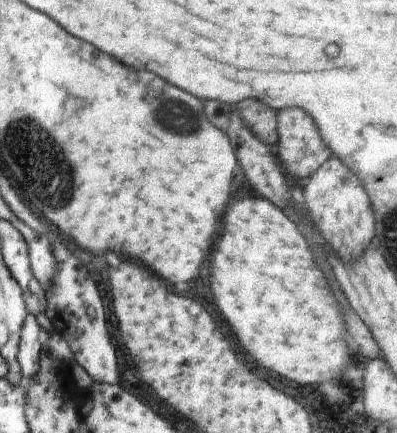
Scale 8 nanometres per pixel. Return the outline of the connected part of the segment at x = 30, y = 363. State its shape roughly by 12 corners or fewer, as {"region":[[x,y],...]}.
{"region":[[33,314],[21,326],[17,356],[23,383],[38,370],[43,330]]}

